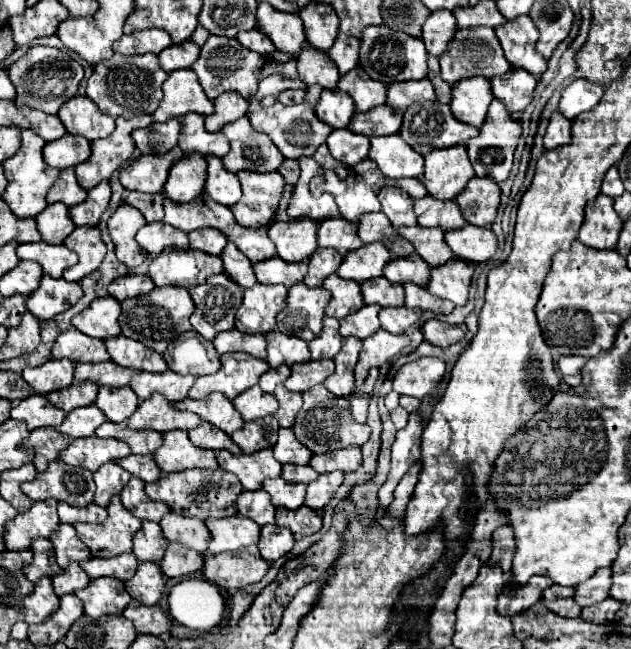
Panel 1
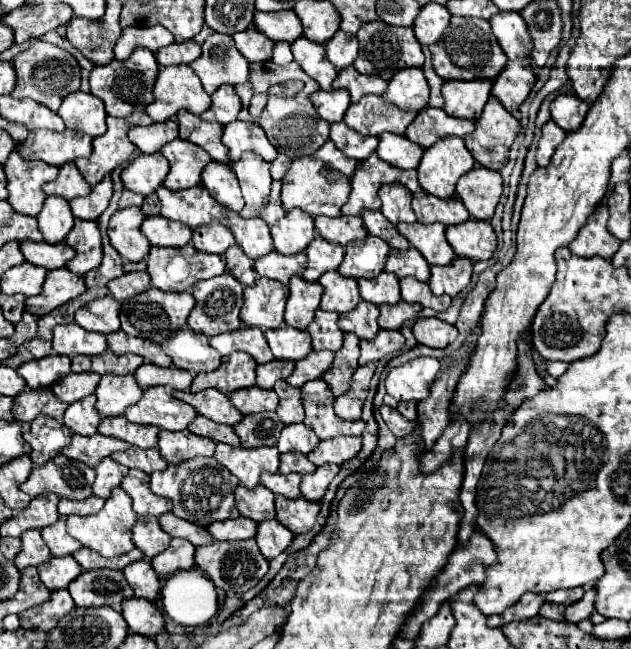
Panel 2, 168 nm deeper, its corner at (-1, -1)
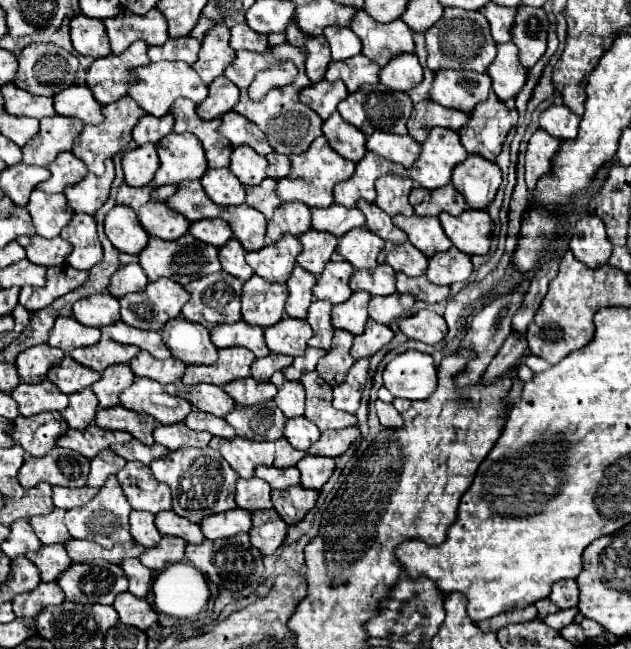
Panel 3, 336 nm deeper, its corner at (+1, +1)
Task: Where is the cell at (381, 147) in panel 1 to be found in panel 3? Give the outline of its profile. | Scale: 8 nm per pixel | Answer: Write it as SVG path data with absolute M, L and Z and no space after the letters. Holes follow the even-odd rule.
M384 131L372 133L368 137L366 147L368 151L374 151L376 155L390 159L394 163L402 163L408 169L420 155L420 143L410 139L410 135L394 135L394 133L384 133Z

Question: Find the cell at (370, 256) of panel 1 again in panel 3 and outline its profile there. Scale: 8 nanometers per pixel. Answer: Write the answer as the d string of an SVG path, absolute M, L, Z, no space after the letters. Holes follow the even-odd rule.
M358 227L354 231L348 231L336 251L358 271L372 271L376 267L376 255L384 247L384 241L368 231L366 227Z

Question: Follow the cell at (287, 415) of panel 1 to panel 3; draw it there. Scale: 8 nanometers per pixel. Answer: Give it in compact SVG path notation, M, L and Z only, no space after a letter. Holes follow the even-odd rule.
M276 373L270 381L278 389L278 395L274 397L276 407L280 407L288 419L302 417L304 415L304 387L302 387L302 383L288 381L282 373Z

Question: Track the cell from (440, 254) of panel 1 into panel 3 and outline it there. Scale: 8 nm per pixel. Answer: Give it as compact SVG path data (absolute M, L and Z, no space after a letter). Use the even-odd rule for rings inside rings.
M396 215L392 217L392 223L402 229L410 243L422 251L426 257L448 251L452 247L452 243L446 239L446 233L442 231L442 225L438 221L438 217L404 217L404 215Z

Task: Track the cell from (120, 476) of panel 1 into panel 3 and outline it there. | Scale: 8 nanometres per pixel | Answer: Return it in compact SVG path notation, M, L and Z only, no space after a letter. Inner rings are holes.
M102 451L92 459L90 475L88 475L88 485L100 489L102 483L106 483L108 475L116 475L124 467L124 459L114 455L112 451Z

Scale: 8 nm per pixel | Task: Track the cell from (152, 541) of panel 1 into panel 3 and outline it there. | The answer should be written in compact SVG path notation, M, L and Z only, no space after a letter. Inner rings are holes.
M132 511L130 513L130 533L136 543L144 545L146 549L156 547L162 539L154 525L154 515L152 513L142 513L142 511Z

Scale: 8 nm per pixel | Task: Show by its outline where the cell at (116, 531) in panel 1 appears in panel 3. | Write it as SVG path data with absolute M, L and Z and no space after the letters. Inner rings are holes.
M110 475L108 481L104 483L104 487L98 491L98 495L86 507L66 511L64 525L68 527L68 531L70 531L70 535L74 539L94 541L94 543L98 543L102 547L114 547L114 543L132 541L132 535L128 531L128 515L130 515L130 511L132 511L132 507L128 505L126 495L122 491L116 475Z

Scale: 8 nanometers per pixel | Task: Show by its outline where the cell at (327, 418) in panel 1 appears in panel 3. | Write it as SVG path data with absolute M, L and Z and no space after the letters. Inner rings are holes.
M316 371L302 375L300 383L306 389L306 419L310 419L320 431L346 429L358 423L356 415L332 407L332 389L316 375Z

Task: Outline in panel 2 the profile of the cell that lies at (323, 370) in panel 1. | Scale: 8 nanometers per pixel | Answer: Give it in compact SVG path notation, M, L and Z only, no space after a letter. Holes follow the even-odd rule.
M312 351L308 357L296 361L292 375L286 379L294 387L302 387L306 381L318 379L330 367L334 353L332 351Z

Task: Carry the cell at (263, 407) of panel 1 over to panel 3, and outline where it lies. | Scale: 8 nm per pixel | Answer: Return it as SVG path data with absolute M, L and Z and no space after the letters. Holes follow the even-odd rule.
M252 377L232 381L224 389L226 389L226 393L230 393L230 397L238 405L266 403L266 401L274 399L274 395L276 395L276 387L270 381L268 383L256 383Z

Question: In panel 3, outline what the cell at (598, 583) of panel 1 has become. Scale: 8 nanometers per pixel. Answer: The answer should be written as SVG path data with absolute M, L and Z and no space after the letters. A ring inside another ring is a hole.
M572 607L572 609L560 609L558 613L546 617L546 625L550 625L550 627L554 627L554 629L560 631L560 629L564 629L566 625L570 625L578 613L580 613L578 607Z

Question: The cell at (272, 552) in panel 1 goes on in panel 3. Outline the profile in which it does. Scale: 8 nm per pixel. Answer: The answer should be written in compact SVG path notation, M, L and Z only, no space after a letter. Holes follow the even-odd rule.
M274 509L254 511L252 521L254 525L250 529L250 541L262 555L272 555L284 543L288 525Z

